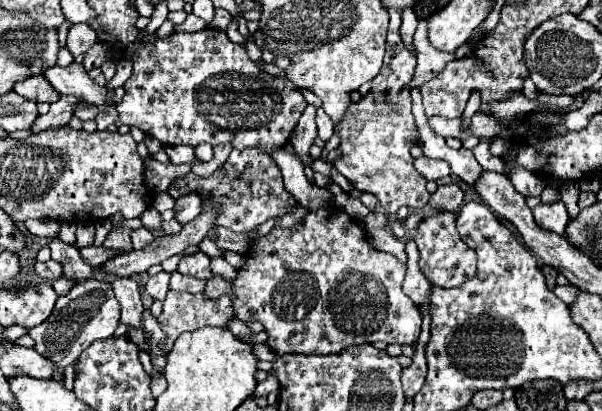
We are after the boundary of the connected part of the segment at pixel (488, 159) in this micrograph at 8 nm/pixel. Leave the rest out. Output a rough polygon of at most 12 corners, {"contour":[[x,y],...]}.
{"contour":[[496,136],[481,137],[473,149],[485,171],[505,173],[505,161],[491,155],[489,145]]}

